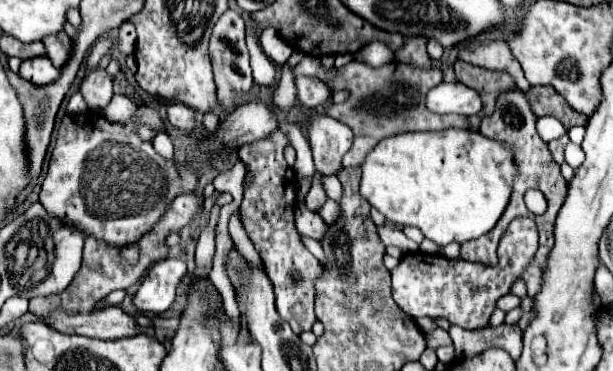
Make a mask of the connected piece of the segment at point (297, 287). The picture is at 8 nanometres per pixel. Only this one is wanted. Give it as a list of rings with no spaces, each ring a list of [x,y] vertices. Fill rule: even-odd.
[[[276,130],[266,140],[258,140],[256,144],[246,144],[240,150],[240,160],[246,164],[246,180],[244,180],[244,200],[242,214],[244,226],[254,242],[264,266],[266,274],[274,284],[276,294],[276,310],[284,314],[286,322],[294,332],[310,330],[314,316],[314,280],[322,272],[320,262],[302,246],[300,234],[294,226],[294,198],[296,198],[296,178],[294,170],[284,160],[284,146],[288,138]]]

